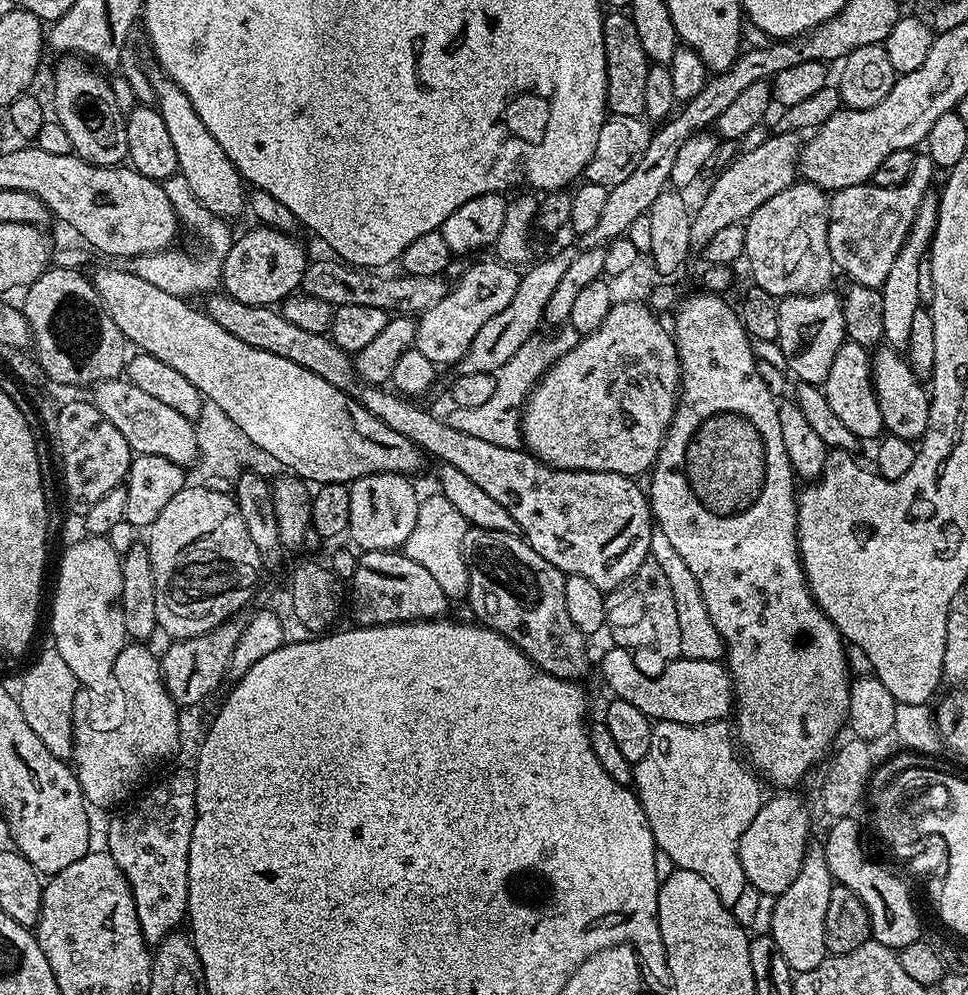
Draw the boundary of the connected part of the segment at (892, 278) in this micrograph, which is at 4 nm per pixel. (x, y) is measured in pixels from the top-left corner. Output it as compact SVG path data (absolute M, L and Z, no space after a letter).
M929 194L922 198L922 206L918 206L918 214L910 226L910 234L902 250L898 250L898 258L894 258L894 266L890 266L890 274L886 276L886 282L879 288L882 294L883 343L897 350L907 349L914 314L922 311L922 301L918 294L918 270L926 262L932 246L938 222L939 205L939 195Z

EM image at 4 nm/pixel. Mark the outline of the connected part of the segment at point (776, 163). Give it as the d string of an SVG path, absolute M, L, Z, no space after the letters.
M776 132L769 135L762 146L754 146L749 152L741 151L735 160L716 176L712 189L704 196L700 209L695 209L690 226L690 242L693 249L703 250L718 230L731 224L744 224L766 198L774 198L778 190L797 183L798 165L802 160L802 140L795 132Z

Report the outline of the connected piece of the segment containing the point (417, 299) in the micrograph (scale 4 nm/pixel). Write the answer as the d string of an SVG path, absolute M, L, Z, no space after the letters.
M315 259L311 261L307 270L304 272L303 282L300 288L305 295L322 298L334 308L342 305L374 306L376 309L382 309L387 312L414 316L433 307L435 303L440 302L446 296L450 287L449 281L441 276L410 275L404 272L399 274L400 276L386 277L380 276L384 274L373 274L369 271L346 265L337 259L331 259L318 261Z

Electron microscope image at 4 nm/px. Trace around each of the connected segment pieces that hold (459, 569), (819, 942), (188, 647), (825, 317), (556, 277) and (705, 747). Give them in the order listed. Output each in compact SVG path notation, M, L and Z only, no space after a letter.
M439 494L425 495L420 502L418 522L414 530L410 530L410 538L406 538L402 549L418 566L424 567L438 581L438 586L448 595L449 601L463 601L468 594L468 575L466 562L462 554L462 538L466 538L470 525L458 510L454 510L451 502Z
M809 843L798 878L782 895L775 897L773 904L776 905L772 908L770 935L774 942L778 942L778 950L782 950L782 958L786 958L793 973L814 970L814 966L818 966L829 955L826 950L826 905L830 902L833 886L832 875L826 866L823 843Z
M233 618L222 622L214 630L206 634L198 634L194 638L172 640L164 656L159 657L160 672L164 676L164 685L172 701L181 709L192 708L200 704L230 672L232 655L239 639L243 636L245 621Z
M835 291L816 292L813 296L786 296L780 300L778 306L778 338L775 343L780 347L788 368L802 384L815 384L823 386L830 374L830 365L834 363L834 354L843 346L846 339L844 335L844 314L842 312L842 299Z
M571 251L556 252L545 260L537 259L527 269L529 272L520 276L520 285L518 290L514 290L514 298L510 298L510 303L503 310L498 310L498 314L494 314L494 318L490 318L490 322L478 330L478 334L474 334L470 350L466 350L458 365L459 375L495 374L500 367L506 366L506 362L510 362L510 358L525 351L528 339L541 331L539 328L544 324L546 302L550 302L550 294L554 294L554 286L558 286L562 274L569 269L572 257Z
M664 720L653 723L646 758L632 765L631 787L650 822L657 849L670 854L676 868L702 874L702 878L706 878L706 882L714 886L720 901L727 908L732 908L746 885L742 862L738 862L736 857L736 843L742 838L742 834L746 834L746 826L754 822L754 814L758 814L762 795L760 796L761 781L738 755L733 733L729 725L728 728L726 725L724 722L680 725Z

